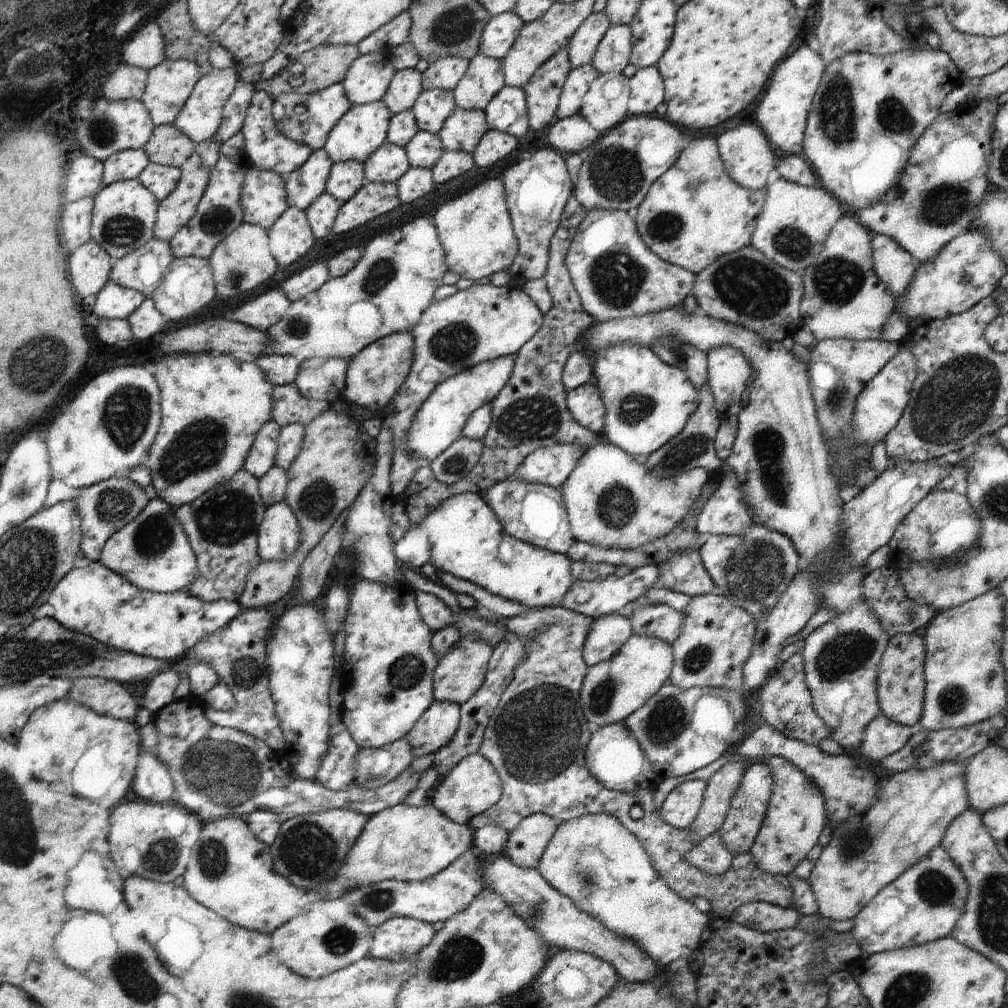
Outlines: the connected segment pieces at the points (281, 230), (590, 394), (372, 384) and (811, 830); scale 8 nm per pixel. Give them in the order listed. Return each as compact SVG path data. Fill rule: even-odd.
M289 207L268 231L269 250L278 266L289 266L306 256L315 245L316 238L309 228L305 211Z
M594 382L567 392L567 408L574 421L598 435L604 427L605 407Z
M411 331L395 333L367 345L348 360L345 401L353 402L368 411L382 411L394 399L410 373L414 359L414 338Z
M767 757L758 761L771 769L773 788L762 827L749 852L762 871L788 875L818 843L827 820L825 797L822 790L792 762L781 757Z

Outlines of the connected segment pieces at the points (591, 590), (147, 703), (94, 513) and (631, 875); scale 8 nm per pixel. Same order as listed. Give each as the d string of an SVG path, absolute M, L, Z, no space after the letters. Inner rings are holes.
M646 566L626 574L624 578L617 578L614 574L606 580L600 578L594 581L578 581L572 586L570 593L565 597L561 607L576 613L598 619L599 617L619 613L629 603L637 600L644 592L658 586L659 570L654 566Z
M172 668L157 673L146 688L143 708L148 709L151 714L156 714L163 707L175 702L174 694L180 682L179 674Z
M112 477L99 484L84 487L81 494L73 500L78 514L81 531L79 552L84 558L99 563L102 548L106 542L127 523L134 521L146 507L149 500L144 488L140 487L129 477Z
M597 813L561 823L537 870L550 886L570 898L578 911L598 920L619 938L632 942L661 969L668 969L675 960L693 961L695 965L698 962L700 936L712 920L711 914L703 914L664 884L641 843L616 818ZM581 870L586 870L586 874L606 874L606 878L612 876L618 884L605 890L588 882L581 876Z

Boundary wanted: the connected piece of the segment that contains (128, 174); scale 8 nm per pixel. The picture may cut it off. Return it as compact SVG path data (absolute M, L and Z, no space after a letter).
M129 149L112 154L103 161L102 187L137 179L149 163L143 149Z

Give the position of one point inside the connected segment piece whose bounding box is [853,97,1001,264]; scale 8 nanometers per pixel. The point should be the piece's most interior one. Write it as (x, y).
(936, 199)

